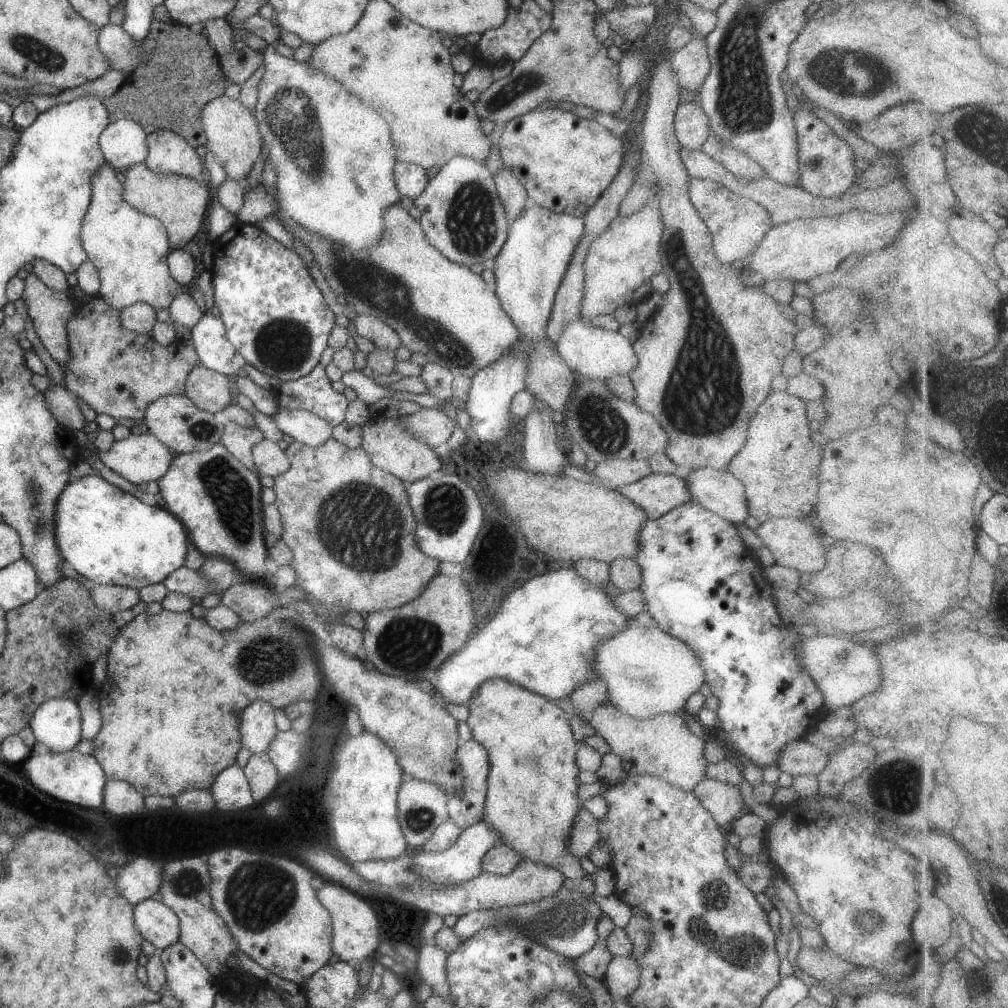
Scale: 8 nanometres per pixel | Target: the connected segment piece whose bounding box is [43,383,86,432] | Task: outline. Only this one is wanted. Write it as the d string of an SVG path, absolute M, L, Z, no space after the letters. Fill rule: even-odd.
M51 383L43 394L47 410L62 427L69 430L69 432L82 430L86 420L77 406L77 396L69 392L65 387Z

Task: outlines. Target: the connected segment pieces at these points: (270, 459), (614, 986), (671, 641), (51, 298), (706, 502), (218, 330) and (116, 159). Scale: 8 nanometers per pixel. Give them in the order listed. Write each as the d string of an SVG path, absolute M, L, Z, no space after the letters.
M264 438L253 445L252 459L259 479L263 476L276 477L283 474L290 465L284 450L281 450L276 442Z
M627 955L626 957L614 956L605 967L603 983L613 999L626 999L639 984L640 968L636 960Z
M628 624L612 637L594 648L592 671L596 680L605 683L607 703L618 708L624 715L636 719L648 719L659 713L682 712L685 701L703 684L704 672L699 659L687 643L675 638L657 627L641 627Z
M33 273L22 274L22 277L24 279L24 289L21 299L27 308L27 314L31 319L35 334L49 353L49 356L63 368L68 363L70 357L66 322L74 313L75 302L69 292L50 289Z
M701 467L690 470L683 480L692 500L703 508L733 524L739 524L747 518L743 483L728 470Z
M209 312L192 326L190 340L201 366L234 378L246 360L227 340L220 316Z
M131 119L109 123L98 136L98 145L104 159L116 172L124 172L135 163L143 163L148 153L146 134Z

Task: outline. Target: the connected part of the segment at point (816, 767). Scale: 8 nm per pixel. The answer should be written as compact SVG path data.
M805 738L792 740L778 750L776 765L791 776L817 775L829 760L825 750L808 743Z

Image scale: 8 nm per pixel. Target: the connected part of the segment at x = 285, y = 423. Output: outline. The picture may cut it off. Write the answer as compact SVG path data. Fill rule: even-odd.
M279 409L272 419L281 432L310 447L322 445L332 429L325 420L306 410Z

